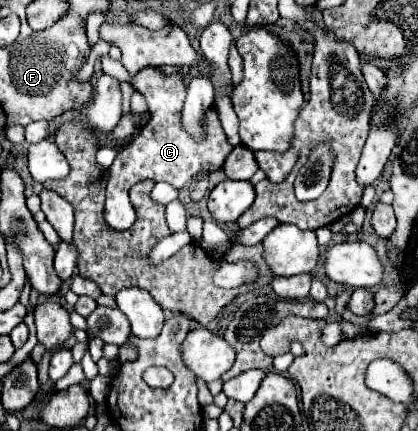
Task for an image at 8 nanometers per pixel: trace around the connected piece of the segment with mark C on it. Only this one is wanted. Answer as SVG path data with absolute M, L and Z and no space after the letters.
M109 55L99 57L103 65L103 73L119 79L129 81L143 97L147 99L147 105L153 113L153 119L135 135L135 139L119 151L111 165L111 179L107 183L107 201L105 201L105 221L111 229L125 231L135 223L135 209L129 203L129 189L145 179L151 181L165 181L173 185L175 189L185 187L189 181L193 181L201 173L211 173L223 167L225 157L231 153L231 145L221 129L221 121L215 113L215 109L209 109L205 115L205 137L193 139L183 127L181 127L181 109L185 101L185 83L181 79L181 73L161 73L157 67L141 69L135 75L129 75L127 69L121 65L121 61L113 61Z

